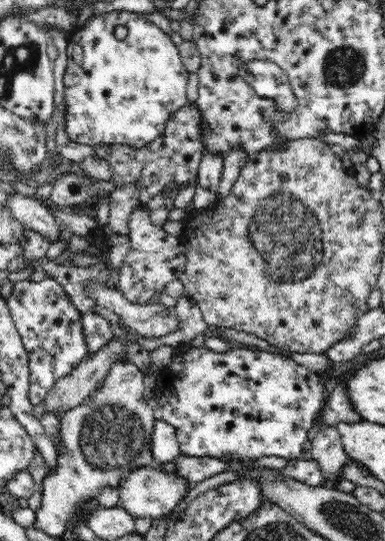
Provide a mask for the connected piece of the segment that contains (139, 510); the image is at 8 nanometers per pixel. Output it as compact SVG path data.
M139 467L139 469L133 469L119 487L120 502L118 506L135 519L161 518L175 509L177 503L185 497L190 487L190 483L176 473L163 472L159 467Z

